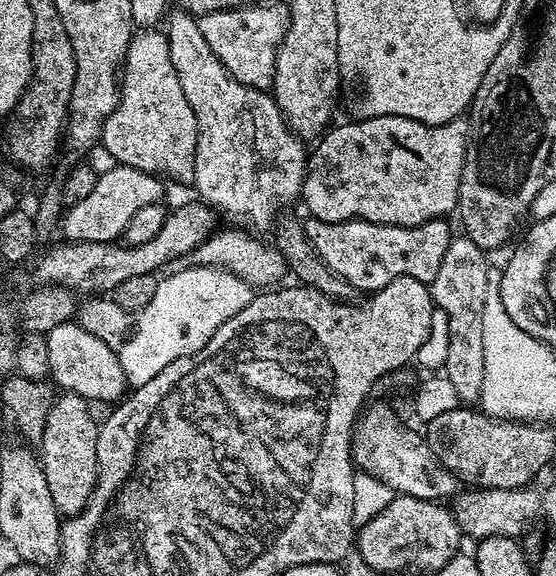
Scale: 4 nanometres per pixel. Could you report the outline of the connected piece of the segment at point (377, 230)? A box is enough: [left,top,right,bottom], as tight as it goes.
[305,217,452,292]

